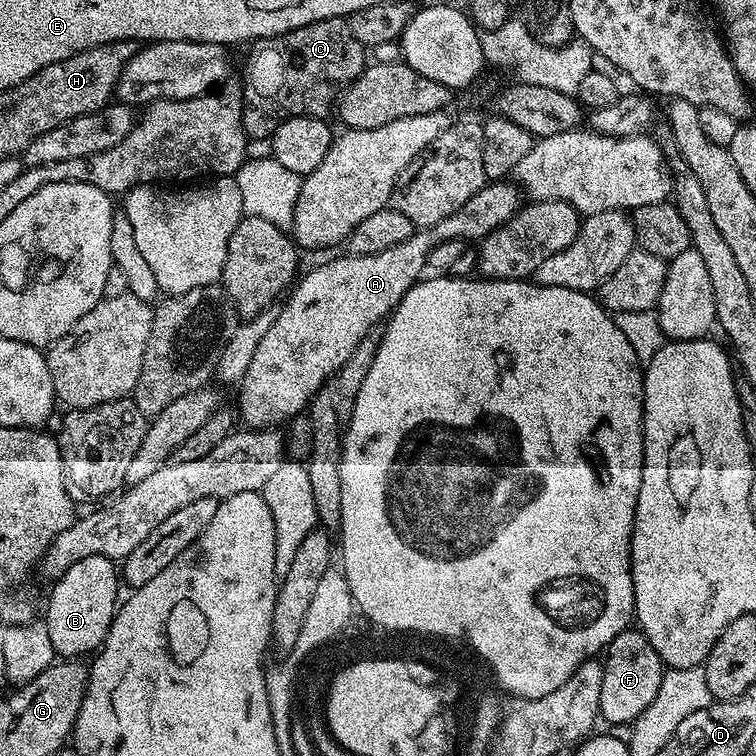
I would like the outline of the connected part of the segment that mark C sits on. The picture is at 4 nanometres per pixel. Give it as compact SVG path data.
M343 16L315 20L301 28L283 32L280 36L266 36L255 41L248 52L248 61L244 64L244 109L242 122L244 134L248 140L271 137L278 126L291 116L327 117L333 111L341 93L348 88L366 67L364 45L350 34L350 26Z

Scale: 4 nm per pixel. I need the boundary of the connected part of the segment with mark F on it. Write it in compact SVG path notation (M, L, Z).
M629 630L618 634L608 642L602 656L604 673L602 674L602 698L600 699L600 714L612 724L631 725L654 702L654 694L658 694L658 686L662 686L666 666L658 658L654 646L644 633L639 630Z

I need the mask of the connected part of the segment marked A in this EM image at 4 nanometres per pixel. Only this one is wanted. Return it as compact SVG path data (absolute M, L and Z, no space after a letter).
M506 180L487 183L470 202L450 214L450 218L413 231L412 236L398 242L398 246L378 250L373 256L343 254L337 260L318 265L305 276L303 273L291 289L292 297L290 292L283 301L284 309L276 312L274 326L270 326L262 342L258 342L258 350L254 350L254 358L250 358L250 366L239 382L240 416L244 424L249 429L271 429L299 417L316 392L335 377L342 362L354 354L354 346L358 346L369 330L377 327L425 275L428 252L444 240L482 240L520 210L520 196L515 183Z

